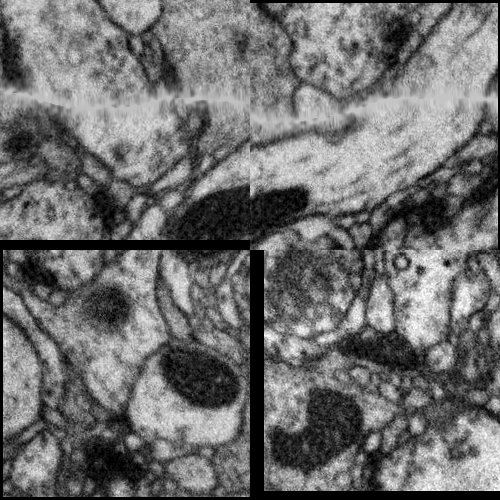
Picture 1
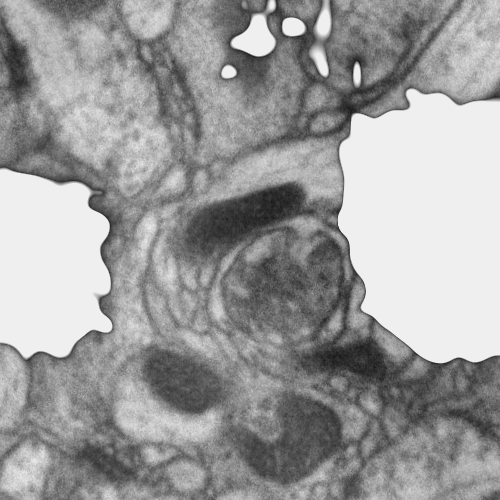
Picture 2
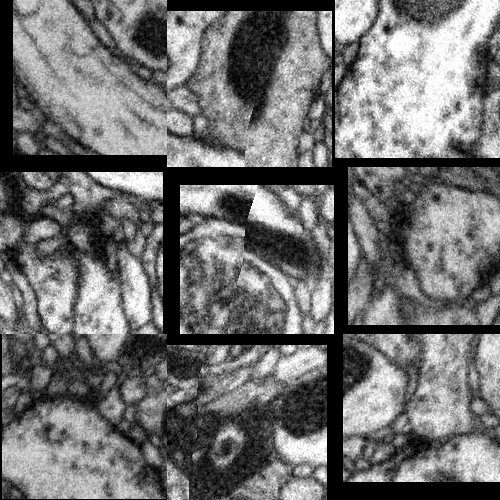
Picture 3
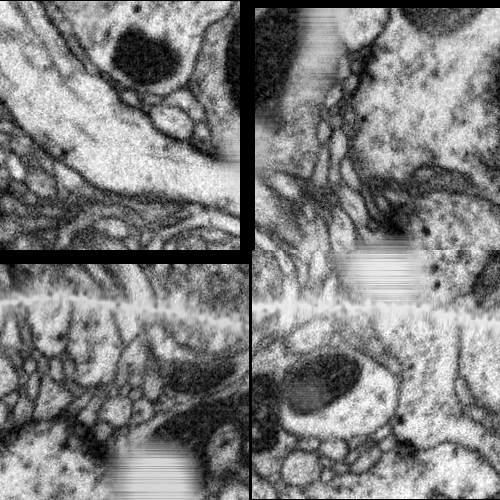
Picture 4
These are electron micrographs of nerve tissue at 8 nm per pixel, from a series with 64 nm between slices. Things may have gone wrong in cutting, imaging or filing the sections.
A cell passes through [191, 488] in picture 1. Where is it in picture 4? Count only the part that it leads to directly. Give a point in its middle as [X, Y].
[297, 468]

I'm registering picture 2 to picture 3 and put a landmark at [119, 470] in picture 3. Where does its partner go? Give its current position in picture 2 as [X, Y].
[384, 482]

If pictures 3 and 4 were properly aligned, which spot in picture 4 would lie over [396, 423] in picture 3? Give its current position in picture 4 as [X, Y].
[381, 429]

